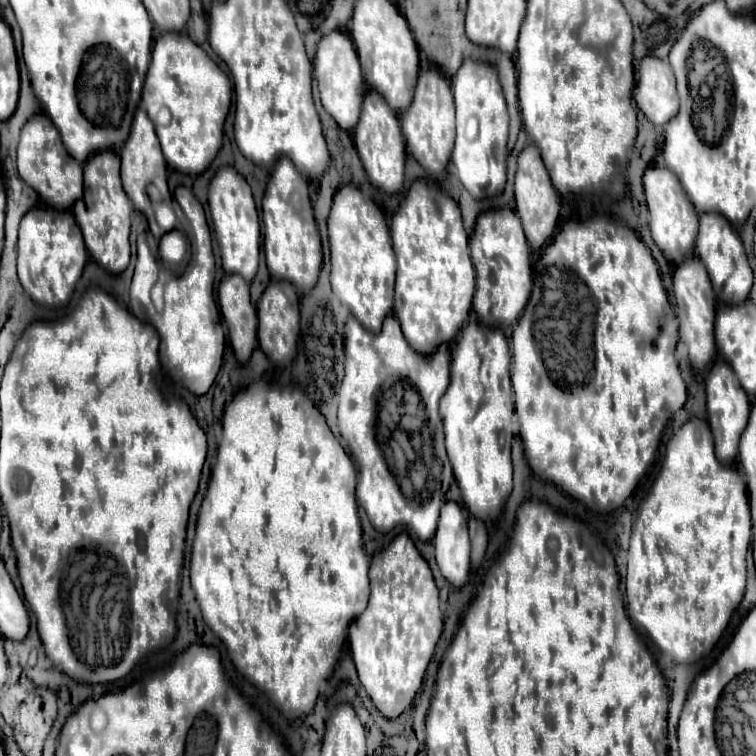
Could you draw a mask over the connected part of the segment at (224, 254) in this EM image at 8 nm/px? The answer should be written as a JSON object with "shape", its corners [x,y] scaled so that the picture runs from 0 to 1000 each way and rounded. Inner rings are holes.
{"shape":[[[295,221],[282,234],[276,245],[276,276],[279,276],[282,306],[292,329],[292,345],[298,361],[313,361],[324,372],[332,372],[343,351],[345,300],[343,300],[343,284],[332,258],[332,247],[308,221]]]}

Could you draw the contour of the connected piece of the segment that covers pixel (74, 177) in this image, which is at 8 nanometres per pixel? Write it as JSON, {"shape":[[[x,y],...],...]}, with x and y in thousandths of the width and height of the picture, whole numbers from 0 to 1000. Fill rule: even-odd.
{"shape":[[[57,149],[41,155],[28,173],[22,221],[30,239],[36,239],[36,245],[41,245],[52,255],[52,261],[70,276],[94,276],[94,271],[104,263],[104,255],[110,255],[110,218],[89,202],[89,197],[81,189],[78,173]]]}

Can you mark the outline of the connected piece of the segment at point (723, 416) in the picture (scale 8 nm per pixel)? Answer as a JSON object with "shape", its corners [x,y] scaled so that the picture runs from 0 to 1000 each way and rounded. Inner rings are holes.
{"shape":[[[959,478],[943,480],[943,485],[935,493],[933,504],[933,520],[935,520],[935,554],[938,565],[946,581],[946,602],[956,615],[972,615],[975,612],[975,594],[978,594],[978,578],[988,562],[991,552],[991,528],[988,520],[983,520],[983,512],[978,509],[972,493],[967,493],[967,483]]]}

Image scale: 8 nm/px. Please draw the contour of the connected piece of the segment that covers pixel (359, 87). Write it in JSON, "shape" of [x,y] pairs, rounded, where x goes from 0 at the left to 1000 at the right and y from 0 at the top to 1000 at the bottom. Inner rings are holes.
{"shape":[[[435,44],[422,54],[419,70],[417,70],[417,97],[414,99],[419,104],[427,144],[443,157],[443,163],[451,171],[456,171],[456,173],[470,171],[470,165],[475,160],[475,149],[478,149],[485,112],[478,99],[472,67],[456,44]]]}

